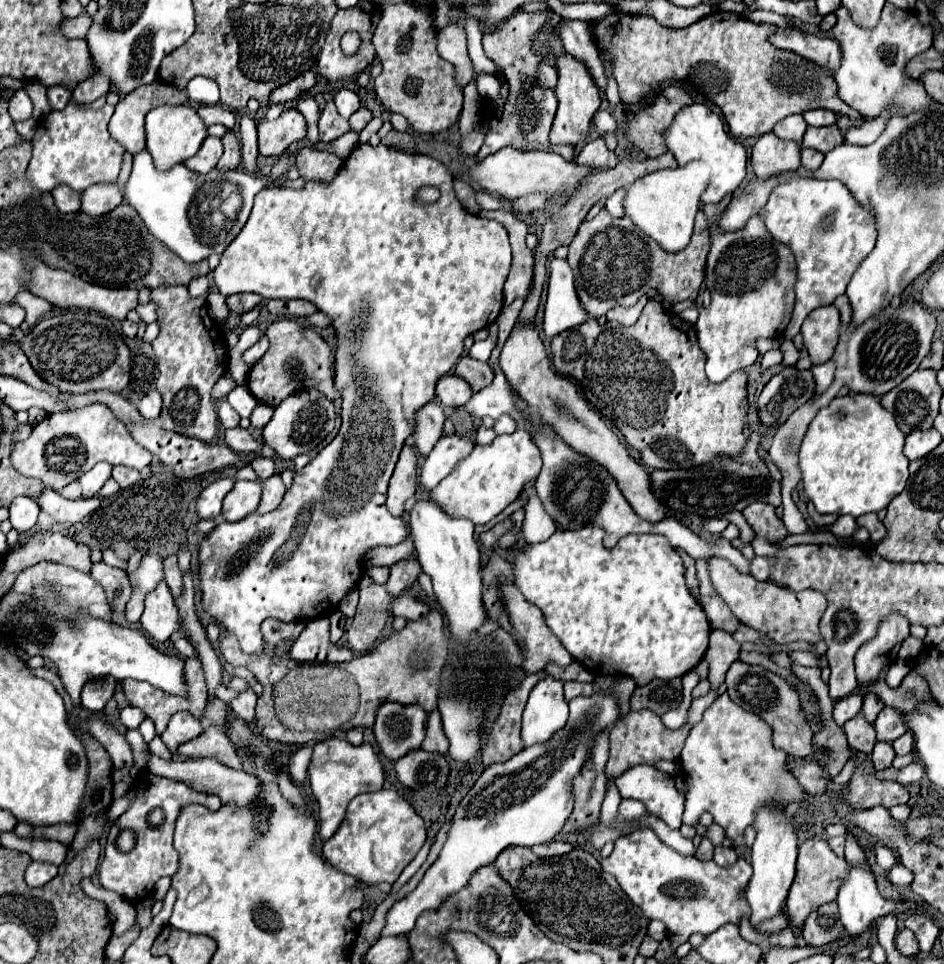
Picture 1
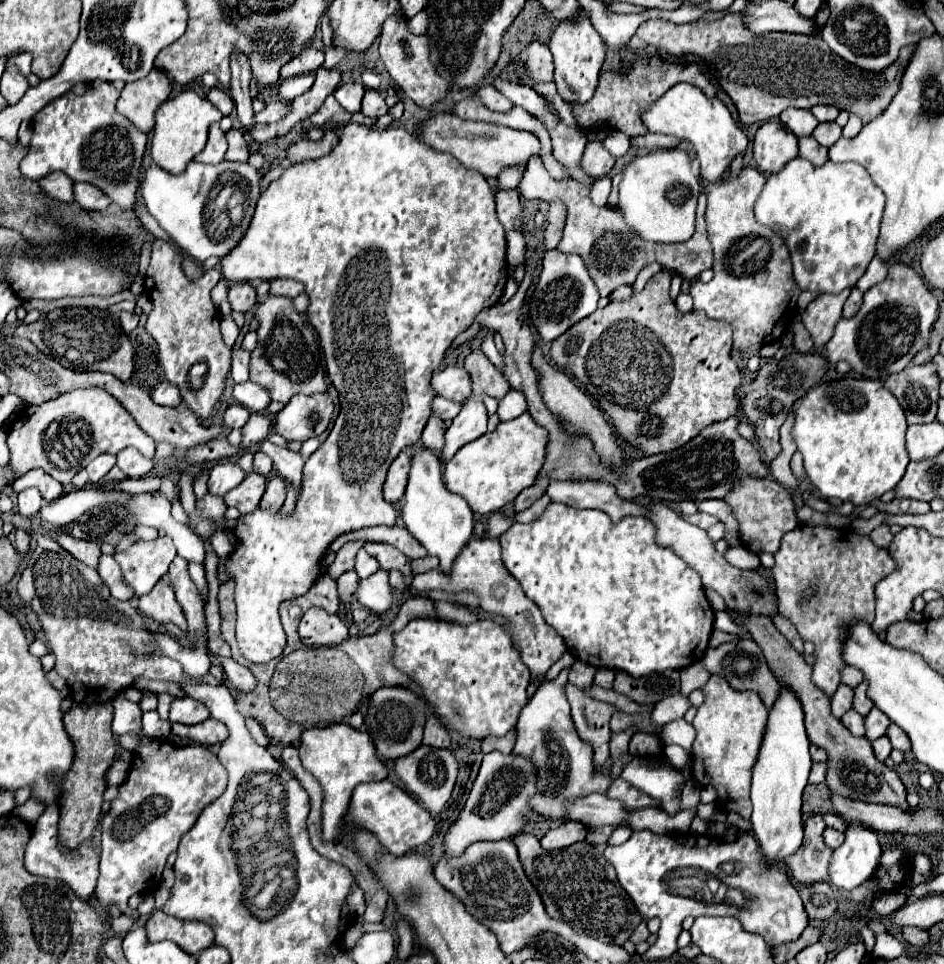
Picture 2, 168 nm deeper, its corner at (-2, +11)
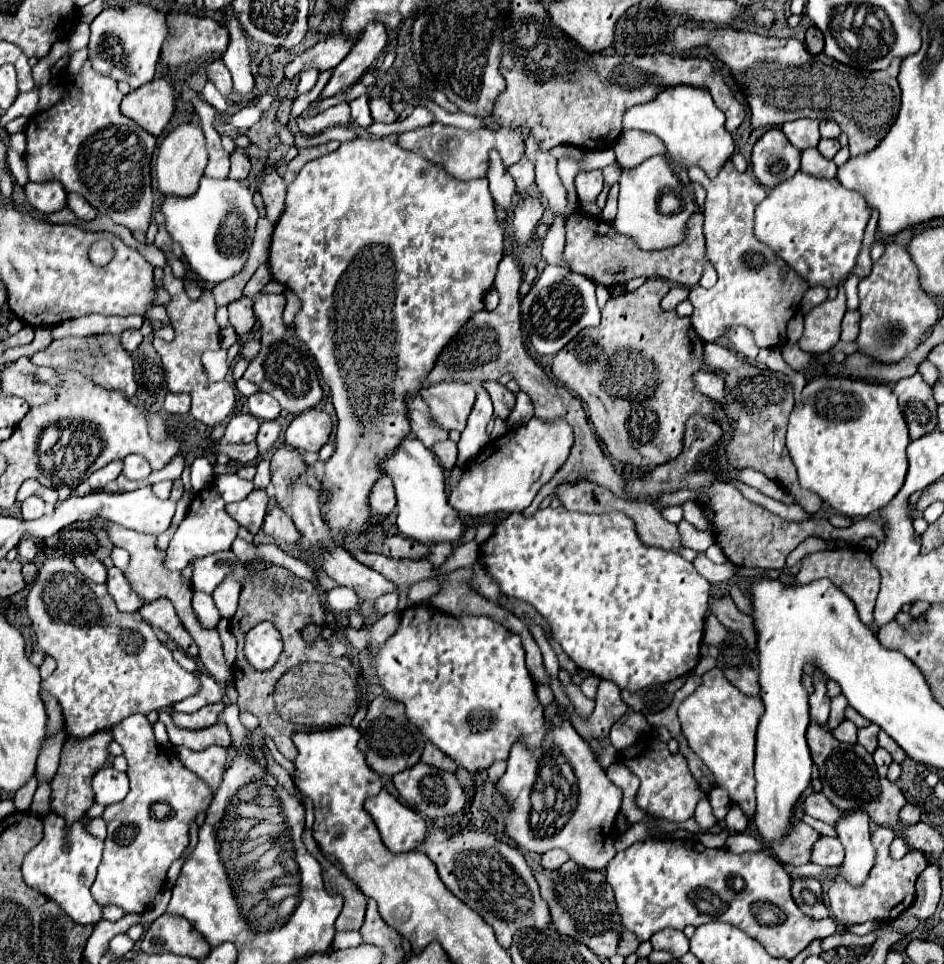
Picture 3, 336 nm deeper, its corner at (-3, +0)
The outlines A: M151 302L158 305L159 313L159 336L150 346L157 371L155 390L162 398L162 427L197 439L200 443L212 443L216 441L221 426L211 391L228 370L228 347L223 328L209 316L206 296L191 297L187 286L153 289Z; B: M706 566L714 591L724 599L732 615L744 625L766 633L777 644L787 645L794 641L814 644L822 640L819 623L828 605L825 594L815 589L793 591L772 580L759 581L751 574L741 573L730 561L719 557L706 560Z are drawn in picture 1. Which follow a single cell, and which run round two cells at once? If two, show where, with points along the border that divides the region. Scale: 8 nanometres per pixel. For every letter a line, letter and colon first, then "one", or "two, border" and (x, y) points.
A: one
B: one

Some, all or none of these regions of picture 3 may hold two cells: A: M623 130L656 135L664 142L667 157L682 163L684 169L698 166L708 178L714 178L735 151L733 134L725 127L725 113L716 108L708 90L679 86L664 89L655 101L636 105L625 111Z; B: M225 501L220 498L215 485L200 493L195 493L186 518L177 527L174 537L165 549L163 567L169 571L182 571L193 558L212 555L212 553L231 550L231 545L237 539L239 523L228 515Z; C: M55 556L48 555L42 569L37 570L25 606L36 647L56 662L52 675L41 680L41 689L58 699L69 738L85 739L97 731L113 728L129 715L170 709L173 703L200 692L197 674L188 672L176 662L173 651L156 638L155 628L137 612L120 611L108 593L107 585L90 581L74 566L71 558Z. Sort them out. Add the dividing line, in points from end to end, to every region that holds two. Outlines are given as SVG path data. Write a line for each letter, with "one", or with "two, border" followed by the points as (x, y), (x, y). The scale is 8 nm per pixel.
A: one
B: one
C: one

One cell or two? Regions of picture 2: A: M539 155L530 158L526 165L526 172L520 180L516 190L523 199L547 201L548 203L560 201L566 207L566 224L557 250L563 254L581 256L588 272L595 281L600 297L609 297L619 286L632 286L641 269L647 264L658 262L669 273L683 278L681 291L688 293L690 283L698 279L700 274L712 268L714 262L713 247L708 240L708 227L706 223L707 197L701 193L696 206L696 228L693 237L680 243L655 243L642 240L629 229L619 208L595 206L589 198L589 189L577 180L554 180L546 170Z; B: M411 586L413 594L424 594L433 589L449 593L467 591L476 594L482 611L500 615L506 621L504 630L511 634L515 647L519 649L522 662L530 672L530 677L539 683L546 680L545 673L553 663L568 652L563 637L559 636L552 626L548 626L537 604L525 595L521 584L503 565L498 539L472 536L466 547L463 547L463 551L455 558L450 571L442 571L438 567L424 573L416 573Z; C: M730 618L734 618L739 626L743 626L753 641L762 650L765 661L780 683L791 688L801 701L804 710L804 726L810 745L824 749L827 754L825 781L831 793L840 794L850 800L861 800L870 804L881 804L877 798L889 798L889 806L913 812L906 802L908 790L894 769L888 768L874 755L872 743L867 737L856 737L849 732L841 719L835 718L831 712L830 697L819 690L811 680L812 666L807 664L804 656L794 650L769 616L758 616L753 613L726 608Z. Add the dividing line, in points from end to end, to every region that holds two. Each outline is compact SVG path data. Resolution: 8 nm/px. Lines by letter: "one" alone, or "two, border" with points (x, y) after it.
A: one
B: one
C: one

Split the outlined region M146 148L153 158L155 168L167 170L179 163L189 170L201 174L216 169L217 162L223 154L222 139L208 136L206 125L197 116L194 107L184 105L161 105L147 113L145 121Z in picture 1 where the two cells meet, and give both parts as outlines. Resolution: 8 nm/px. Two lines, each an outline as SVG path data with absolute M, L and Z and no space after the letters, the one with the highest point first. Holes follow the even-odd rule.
M188 104L161 105L151 109L146 116L145 131L147 151L153 158L155 168L160 170L172 168L196 155L208 136L206 125L197 116L196 109Z
M207 136L197 154L182 163L193 172L206 174L216 169L217 162L221 158L223 151L224 147L221 138Z

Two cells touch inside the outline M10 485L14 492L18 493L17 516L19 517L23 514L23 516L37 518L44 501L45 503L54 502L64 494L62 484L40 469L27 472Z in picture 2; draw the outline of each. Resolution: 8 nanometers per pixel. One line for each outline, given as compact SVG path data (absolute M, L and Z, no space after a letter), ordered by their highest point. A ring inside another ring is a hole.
M34 469L27 472L22 477L13 481L10 485L13 487L15 493L22 492L26 490L26 488L35 487L41 494L41 497L43 497L45 503L54 502L54 500L57 500L64 494L62 484L49 476L47 472L40 469Z
M35 487L26 488L22 492L18 492L17 496L17 516L33 516L37 518L40 508L44 505L43 497Z

